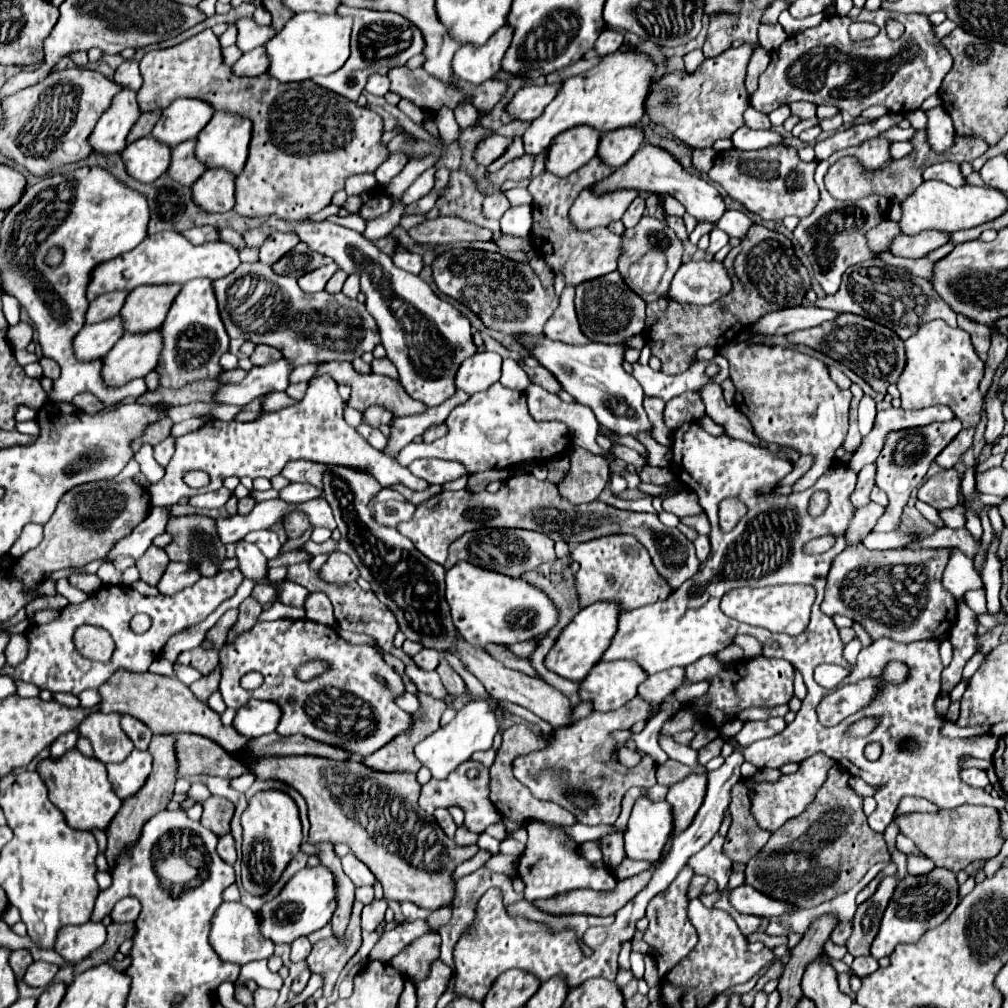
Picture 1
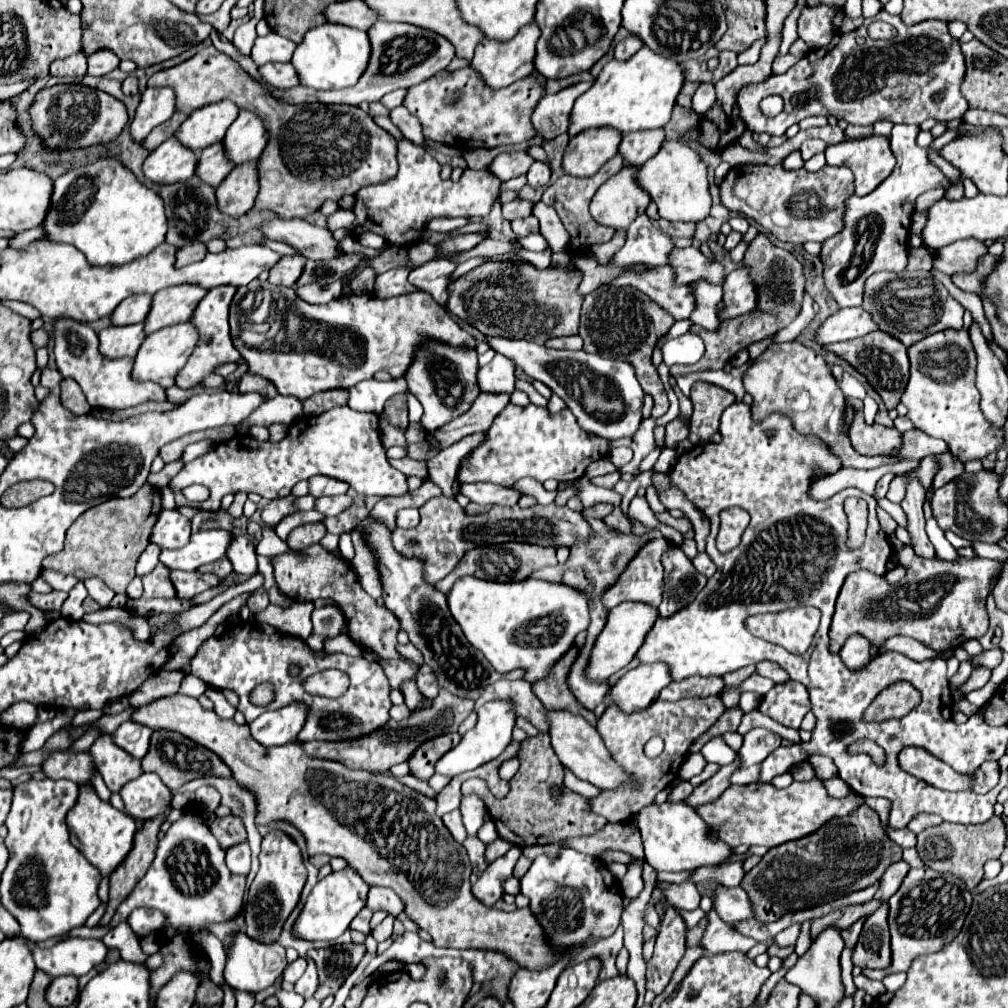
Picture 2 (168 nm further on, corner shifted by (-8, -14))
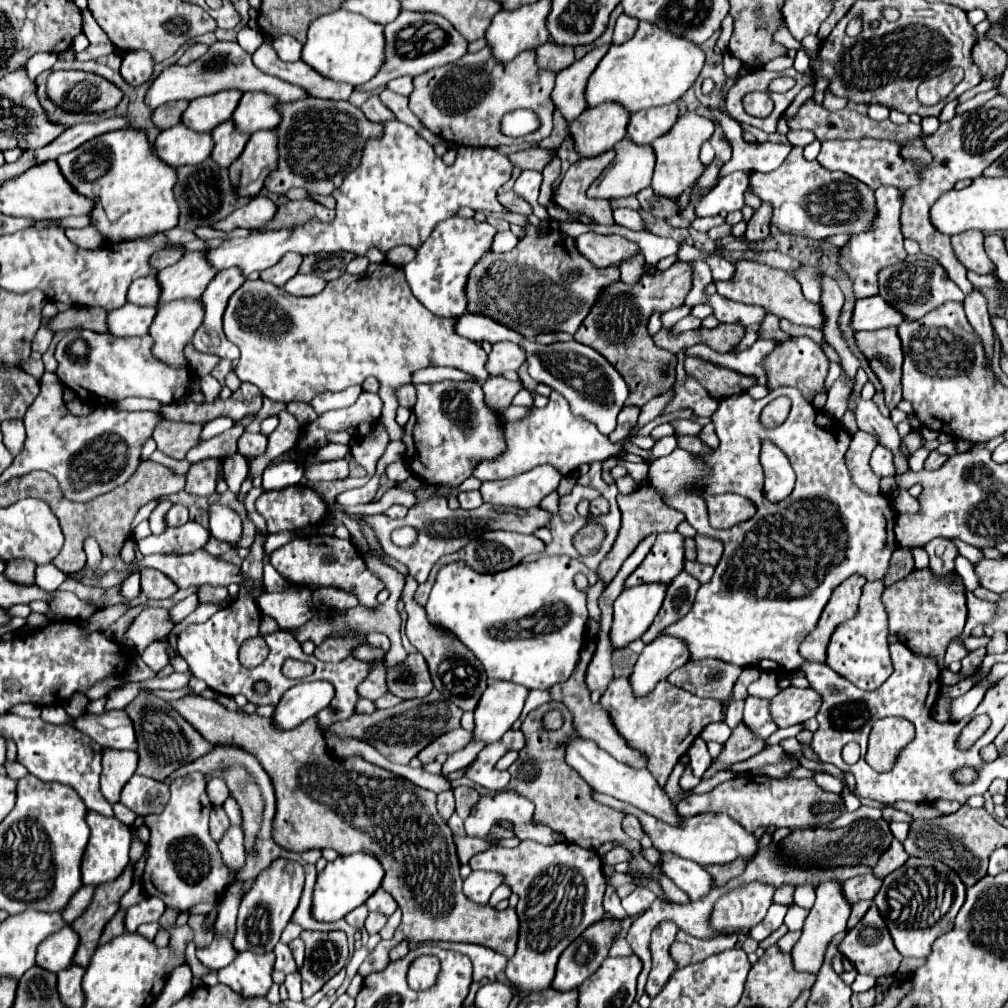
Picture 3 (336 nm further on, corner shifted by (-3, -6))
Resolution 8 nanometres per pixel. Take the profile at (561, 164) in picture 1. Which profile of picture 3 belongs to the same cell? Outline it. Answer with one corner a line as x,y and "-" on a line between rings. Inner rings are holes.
603,103
601,107
585,109
575,121
569,123
575,151
581,157
595,157
613,149
625,139
629,115
619,103

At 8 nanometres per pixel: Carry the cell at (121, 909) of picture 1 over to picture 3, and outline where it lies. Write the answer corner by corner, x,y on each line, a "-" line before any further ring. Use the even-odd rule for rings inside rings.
145,897
139,905
127,909
125,913
125,931
135,933
143,923
157,923
165,911
165,903
159,897

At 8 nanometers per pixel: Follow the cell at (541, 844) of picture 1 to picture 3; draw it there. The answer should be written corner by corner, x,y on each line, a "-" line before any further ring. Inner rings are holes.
489,841
489,849
473,855
469,865
471,869
503,873
505,883
519,895
519,945
515,957
509,959
505,973
521,995
545,991
551,987
557,959
563,949
571,945
587,927
603,919
605,877
601,857
595,851
567,841
551,847
535,841
521,841
515,849
505,849
499,841

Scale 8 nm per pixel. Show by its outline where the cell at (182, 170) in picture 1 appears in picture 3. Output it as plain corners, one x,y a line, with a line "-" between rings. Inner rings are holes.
225,121
223,125
215,127
211,131
211,137
213,137
211,159
215,159
219,167
229,167
241,155
245,143
249,141
249,135
241,135
233,127
233,121

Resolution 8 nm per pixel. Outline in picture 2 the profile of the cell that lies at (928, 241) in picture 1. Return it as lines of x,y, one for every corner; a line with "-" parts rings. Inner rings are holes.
962,239
960,243
952,243
934,253
934,269
954,275
954,273
972,273
976,271
978,259
988,253
984,241
978,239

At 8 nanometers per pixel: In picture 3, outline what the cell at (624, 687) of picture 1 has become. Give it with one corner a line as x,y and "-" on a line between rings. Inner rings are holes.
665,635
657,637
653,643
649,643
643,649
629,675
633,693
637,697
651,693
659,681
667,679
677,667
685,665
687,661
689,653
683,641

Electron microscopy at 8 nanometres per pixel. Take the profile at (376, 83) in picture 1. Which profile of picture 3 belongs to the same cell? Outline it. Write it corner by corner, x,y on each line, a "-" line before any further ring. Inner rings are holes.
397,77
391,83
387,83
387,89
391,89
393,93
399,93
399,95
409,95
413,91
411,77

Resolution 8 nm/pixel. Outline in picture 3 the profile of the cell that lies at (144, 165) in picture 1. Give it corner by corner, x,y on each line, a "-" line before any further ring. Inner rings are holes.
183,123
165,129
155,139
157,157
169,167
197,165
211,155
213,141
209,133
195,133
183,127

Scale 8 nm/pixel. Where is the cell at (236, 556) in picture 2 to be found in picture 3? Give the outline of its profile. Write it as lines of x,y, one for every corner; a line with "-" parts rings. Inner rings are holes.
211,505
209,515
209,531
215,539
229,543
233,549
239,549
239,535
241,535
241,517
225,505

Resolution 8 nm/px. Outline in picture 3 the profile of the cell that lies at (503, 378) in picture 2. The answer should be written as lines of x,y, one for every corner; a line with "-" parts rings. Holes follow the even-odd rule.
495,343
493,351
487,357
487,371
489,375
503,375
505,371
517,371
525,361
525,351
515,343

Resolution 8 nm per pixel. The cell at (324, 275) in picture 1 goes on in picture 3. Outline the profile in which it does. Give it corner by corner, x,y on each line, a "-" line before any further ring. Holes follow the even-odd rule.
295,275
283,285
283,289
287,289
291,295
315,295
321,293
325,285
327,281
315,275

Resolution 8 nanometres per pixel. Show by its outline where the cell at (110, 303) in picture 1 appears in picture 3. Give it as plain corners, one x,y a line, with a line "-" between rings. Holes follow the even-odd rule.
141,277
131,283
127,291
127,303
133,305
155,305
159,299
159,283
155,277

